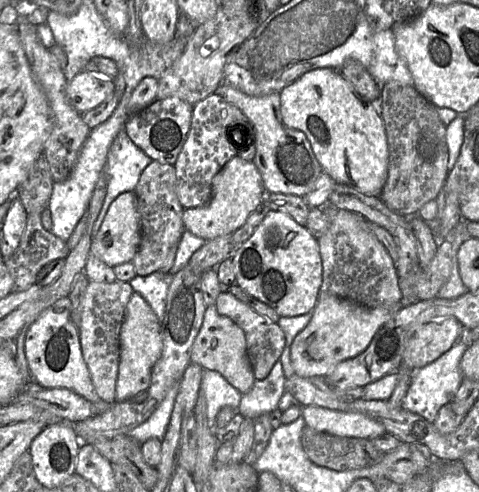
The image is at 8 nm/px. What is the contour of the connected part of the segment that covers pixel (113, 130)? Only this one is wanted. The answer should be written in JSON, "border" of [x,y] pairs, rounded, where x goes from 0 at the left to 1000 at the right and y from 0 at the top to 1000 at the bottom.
{"border":[[[248,207],[232,238],[200,260],[190,262],[146,360],[134,370],[111,374],[100,411],[109,445],[109,465],[104,472],[125,486],[140,490],[167,445],[180,433],[198,374],[209,352],[217,346],[228,301],[244,272],[259,262],[261,238],[263,215],[253,213],[253,207]]]}

